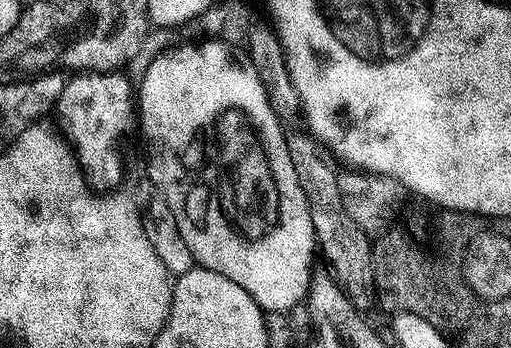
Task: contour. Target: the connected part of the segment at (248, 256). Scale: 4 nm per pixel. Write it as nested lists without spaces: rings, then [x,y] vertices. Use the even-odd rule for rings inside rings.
[[[204,39],[198,43],[183,42],[181,46],[171,46],[152,59],[150,66],[140,75],[139,82],[139,130],[145,133],[147,141],[153,145],[154,154],[149,158],[149,178],[157,185],[156,193],[171,208],[175,216],[175,224],[179,224],[179,236],[191,248],[194,263],[202,270],[219,272],[219,276],[227,276],[227,280],[239,284],[243,290],[255,299],[265,312],[289,312],[292,306],[306,299],[310,280],[313,275],[313,252],[316,253],[316,234],[313,226],[307,228],[306,234],[281,234],[285,230],[285,218],[289,222],[301,222],[301,218],[309,218],[308,202],[301,202],[302,188],[293,186],[295,165],[289,166],[290,153],[285,140],[283,128],[278,116],[273,112],[267,92],[259,78],[248,53],[242,48],[237,51],[237,58],[229,58],[227,42]]]

